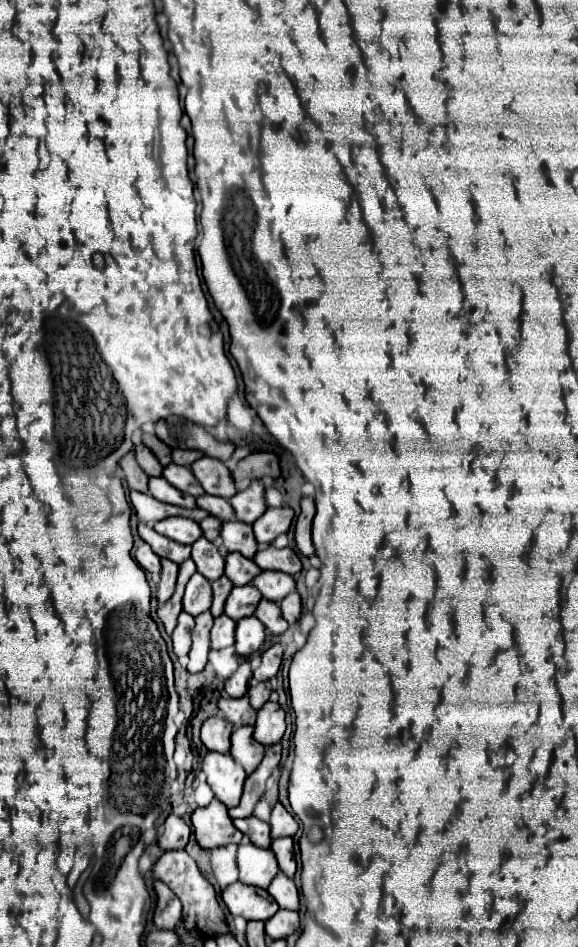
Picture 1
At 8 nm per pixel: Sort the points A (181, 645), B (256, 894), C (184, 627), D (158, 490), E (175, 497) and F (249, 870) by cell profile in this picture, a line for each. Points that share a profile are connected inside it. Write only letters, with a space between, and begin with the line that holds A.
A C
B
D E
F

